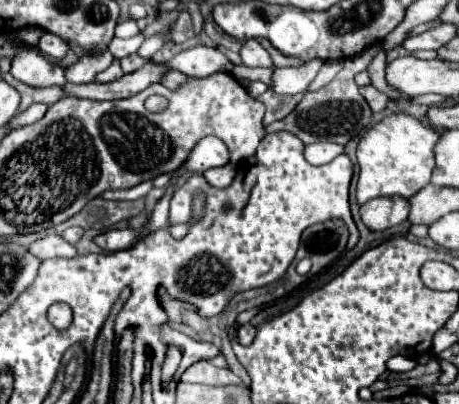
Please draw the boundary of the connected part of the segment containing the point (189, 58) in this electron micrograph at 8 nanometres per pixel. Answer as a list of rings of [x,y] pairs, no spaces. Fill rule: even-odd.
[[[193,47],[187,51],[181,51],[165,63],[189,77],[207,77],[217,71],[221,73],[231,73],[233,65],[231,61],[215,47]]]

